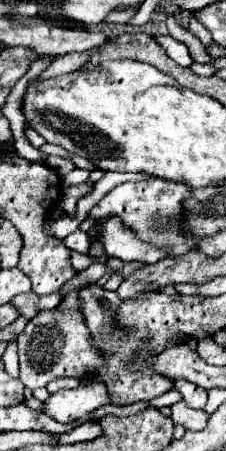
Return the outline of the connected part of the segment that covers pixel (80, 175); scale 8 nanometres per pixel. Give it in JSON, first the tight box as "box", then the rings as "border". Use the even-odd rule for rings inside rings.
{"box":[62,169,90,186],"border":[[[78,169],[68,173],[62,180],[64,186],[73,186],[84,183],[88,180],[90,171],[85,169]]]}

